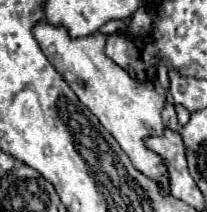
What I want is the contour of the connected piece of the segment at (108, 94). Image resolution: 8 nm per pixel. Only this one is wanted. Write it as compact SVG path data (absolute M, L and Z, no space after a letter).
M46 21L34 27L36 41L40 49L54 65L54 69L64 77L68 87L76 93L76 97L98 117L102 127L116 139L116 143L124 149L130 157L132 165L146 177L150 177L164 195L170 195L170 175L164 159L146 147L148 137L164 135L164 121L160 117L166 91L160 87L158 81L132 81L124 69L114 65L104 55L104 41L106 35L96 33L82 39L70 39L68 31L62 27L52 27Z

